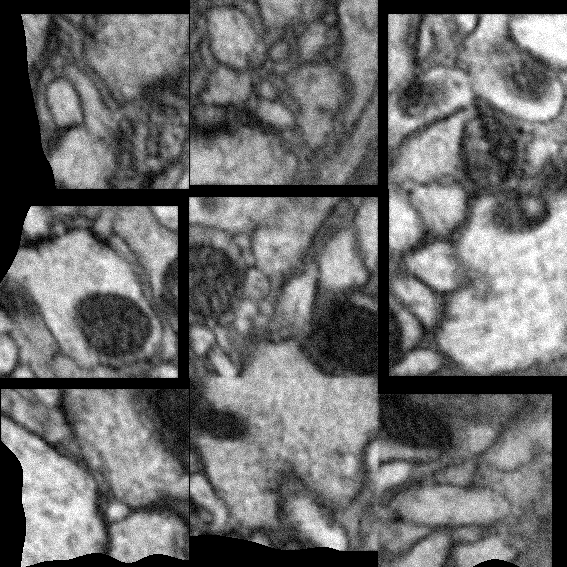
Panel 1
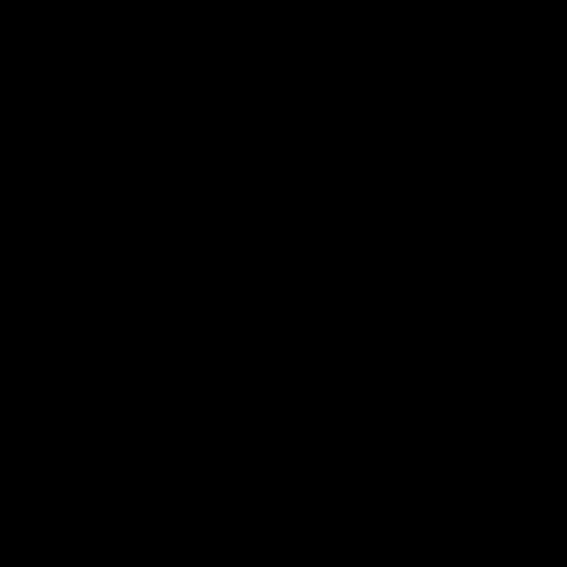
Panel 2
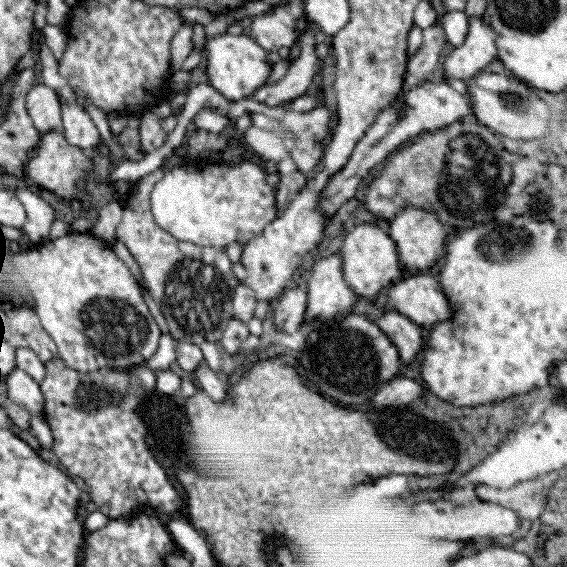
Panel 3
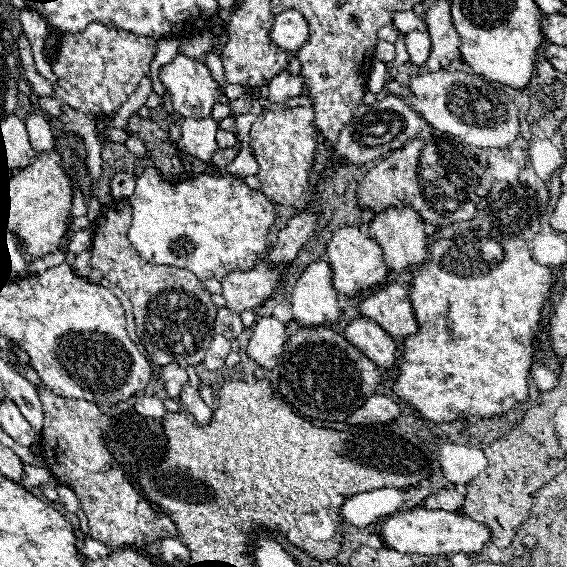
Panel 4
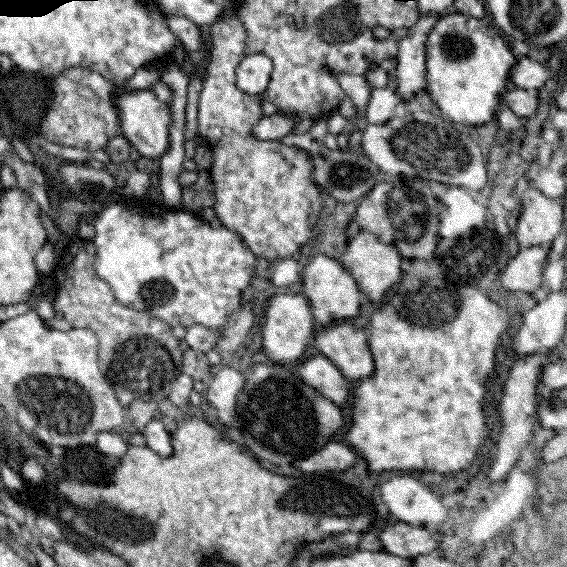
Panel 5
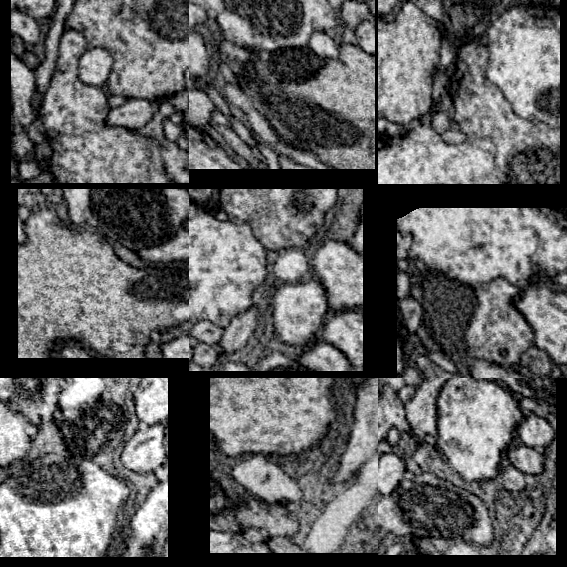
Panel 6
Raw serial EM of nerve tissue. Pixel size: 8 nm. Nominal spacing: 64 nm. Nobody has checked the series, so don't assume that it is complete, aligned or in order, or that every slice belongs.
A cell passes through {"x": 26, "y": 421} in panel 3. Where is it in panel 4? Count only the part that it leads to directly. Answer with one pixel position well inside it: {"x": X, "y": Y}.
{"x": 35, "y": 477}

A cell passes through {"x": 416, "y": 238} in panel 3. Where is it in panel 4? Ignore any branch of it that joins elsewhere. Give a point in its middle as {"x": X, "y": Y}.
{"x": 400, "y": 230}

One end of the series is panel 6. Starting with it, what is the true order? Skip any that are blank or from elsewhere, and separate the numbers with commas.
6, 5, 4, 1, 3

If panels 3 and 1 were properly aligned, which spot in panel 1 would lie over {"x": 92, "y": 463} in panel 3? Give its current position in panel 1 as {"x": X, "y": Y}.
{"x": 110, "y": 455}

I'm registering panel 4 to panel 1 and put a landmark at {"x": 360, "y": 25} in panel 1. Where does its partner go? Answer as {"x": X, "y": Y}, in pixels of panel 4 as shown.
{"x": 323, "y": 73}

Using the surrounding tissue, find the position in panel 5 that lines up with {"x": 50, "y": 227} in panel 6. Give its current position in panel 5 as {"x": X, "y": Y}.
{"x": 192, "y": 436}

